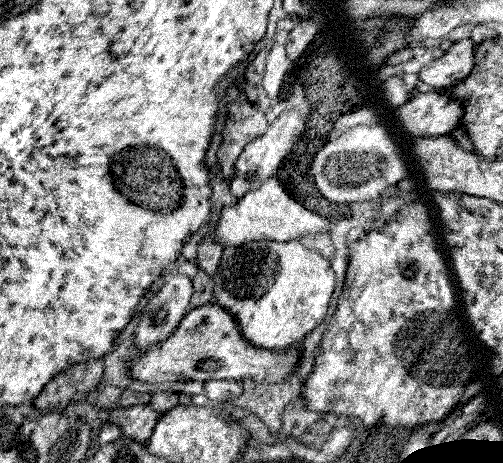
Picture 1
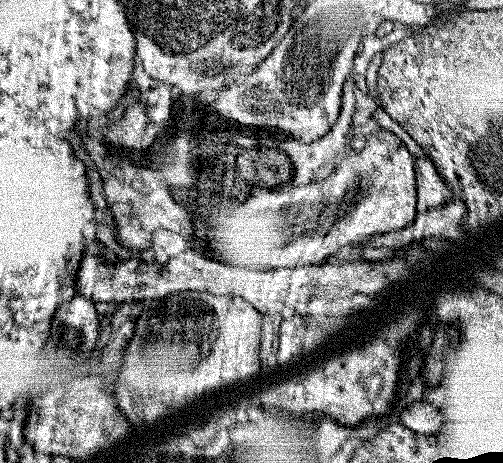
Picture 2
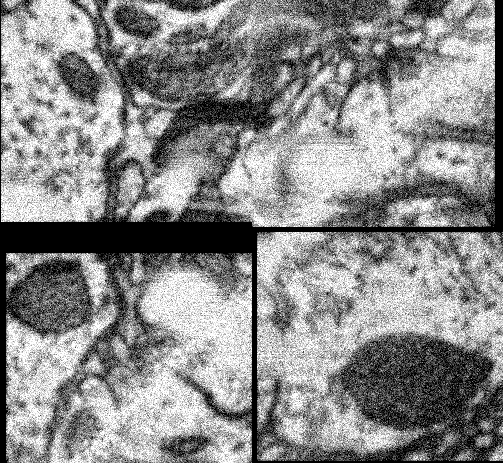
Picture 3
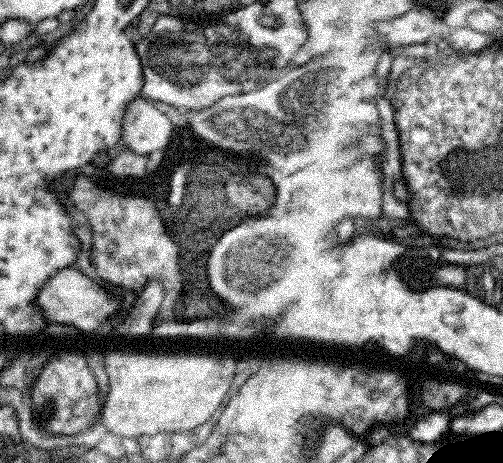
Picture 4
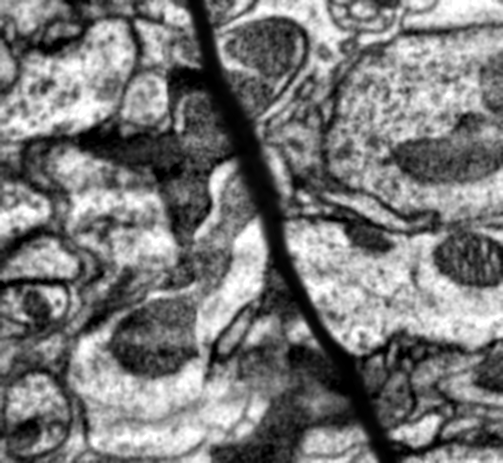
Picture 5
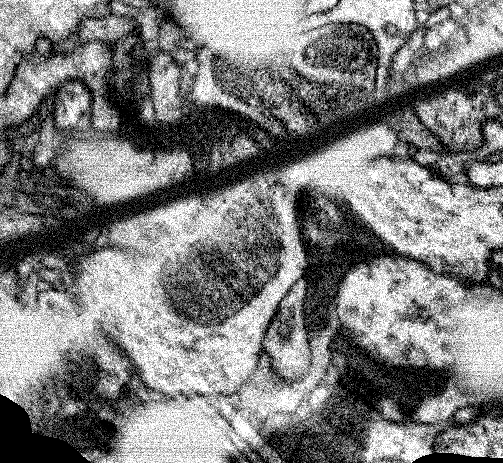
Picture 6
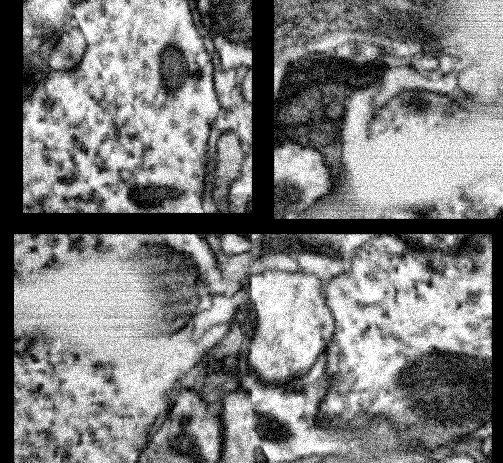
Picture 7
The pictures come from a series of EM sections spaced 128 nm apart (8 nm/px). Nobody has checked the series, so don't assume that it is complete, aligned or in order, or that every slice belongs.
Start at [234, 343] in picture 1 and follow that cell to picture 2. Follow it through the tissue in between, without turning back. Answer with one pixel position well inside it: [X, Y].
[75, 419]

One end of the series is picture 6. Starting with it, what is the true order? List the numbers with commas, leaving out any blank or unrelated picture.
6, 5, 4, 2, 1, 3, 7

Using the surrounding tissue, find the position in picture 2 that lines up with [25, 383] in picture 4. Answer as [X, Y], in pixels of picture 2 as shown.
[15, 411]

